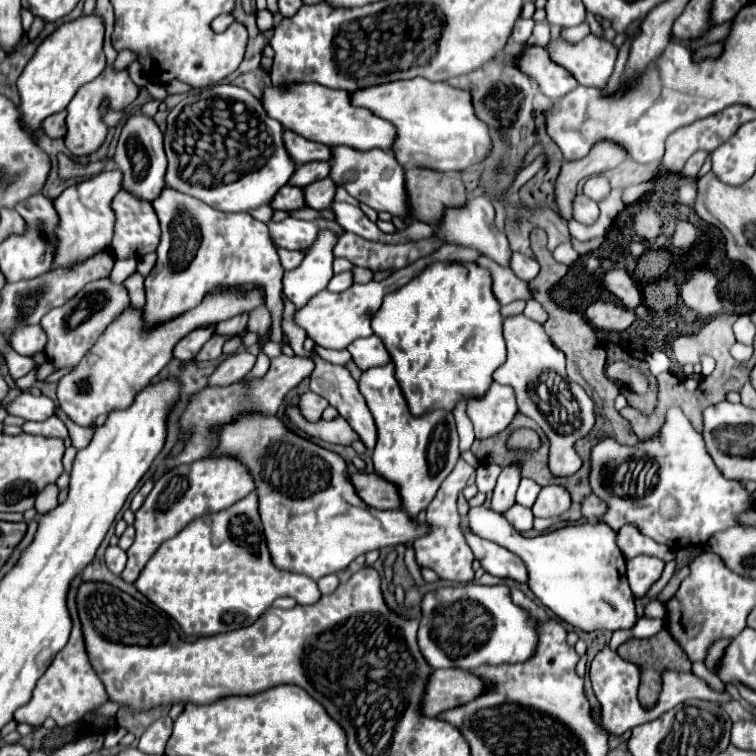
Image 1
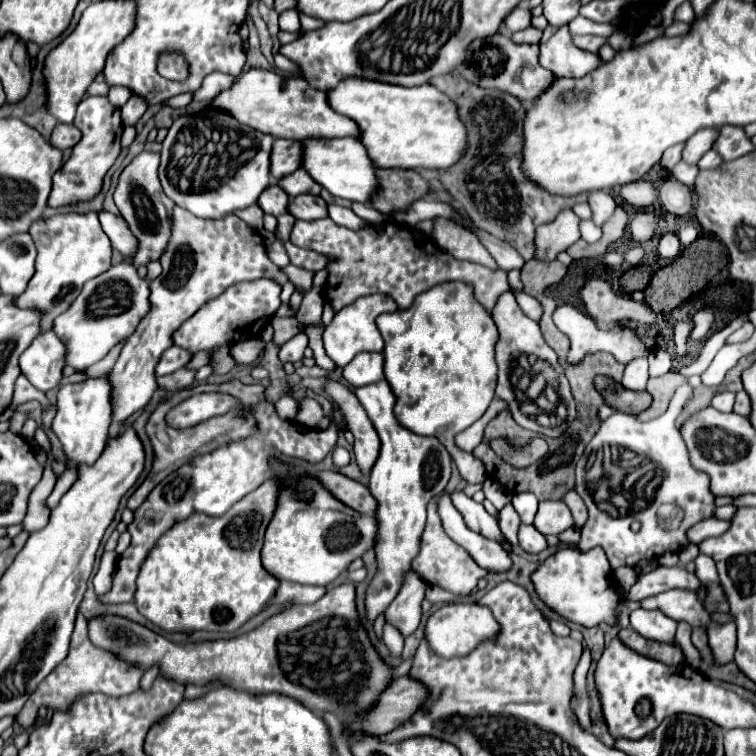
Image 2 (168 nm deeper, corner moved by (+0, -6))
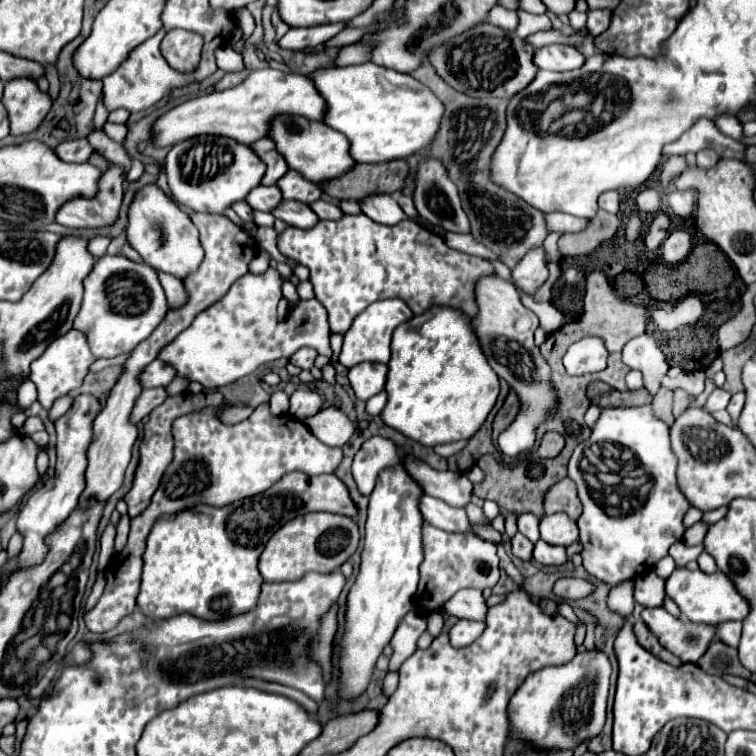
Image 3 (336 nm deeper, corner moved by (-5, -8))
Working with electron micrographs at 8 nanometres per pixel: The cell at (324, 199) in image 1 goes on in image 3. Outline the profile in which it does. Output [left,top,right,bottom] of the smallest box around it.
[273,200,319,228]

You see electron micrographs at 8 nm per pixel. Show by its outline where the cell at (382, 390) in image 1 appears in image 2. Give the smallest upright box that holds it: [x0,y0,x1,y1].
[354,380,450,622]

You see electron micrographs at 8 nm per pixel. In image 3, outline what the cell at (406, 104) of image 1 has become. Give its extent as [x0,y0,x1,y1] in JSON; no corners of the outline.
[311,62,445,164]

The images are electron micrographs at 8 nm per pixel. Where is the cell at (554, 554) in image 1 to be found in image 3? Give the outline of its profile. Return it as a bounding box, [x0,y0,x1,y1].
[405,456,473,508]

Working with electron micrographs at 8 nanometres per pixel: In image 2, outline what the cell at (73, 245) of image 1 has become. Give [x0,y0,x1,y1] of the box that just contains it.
[14,212,112,332]

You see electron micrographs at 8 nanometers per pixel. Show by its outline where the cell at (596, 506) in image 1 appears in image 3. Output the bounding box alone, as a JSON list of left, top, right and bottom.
[545,478,581,520]

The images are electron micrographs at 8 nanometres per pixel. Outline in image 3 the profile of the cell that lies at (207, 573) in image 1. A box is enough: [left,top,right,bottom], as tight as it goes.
[137,472,359,622]

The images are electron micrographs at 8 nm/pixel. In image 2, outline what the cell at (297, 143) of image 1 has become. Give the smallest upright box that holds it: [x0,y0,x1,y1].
[270,138,300,180]

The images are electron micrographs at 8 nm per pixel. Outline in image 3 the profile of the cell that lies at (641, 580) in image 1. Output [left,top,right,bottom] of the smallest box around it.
[665,568,749,624]

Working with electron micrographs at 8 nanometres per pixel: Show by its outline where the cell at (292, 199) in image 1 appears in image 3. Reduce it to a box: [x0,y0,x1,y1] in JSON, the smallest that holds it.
[247,186,283,212]

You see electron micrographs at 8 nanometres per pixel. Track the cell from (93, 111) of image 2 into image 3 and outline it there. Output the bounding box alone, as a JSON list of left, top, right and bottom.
[57,162,123,228]

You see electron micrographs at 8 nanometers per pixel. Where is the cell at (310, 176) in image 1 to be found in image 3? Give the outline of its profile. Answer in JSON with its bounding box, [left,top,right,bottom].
[277,170,323,204]

